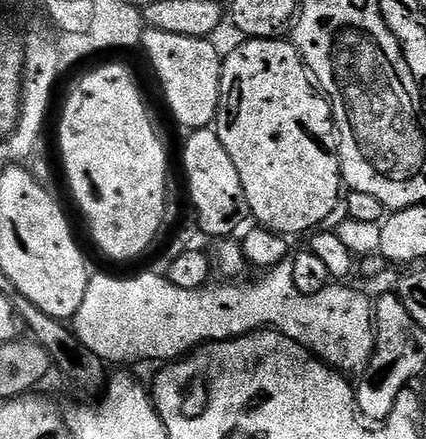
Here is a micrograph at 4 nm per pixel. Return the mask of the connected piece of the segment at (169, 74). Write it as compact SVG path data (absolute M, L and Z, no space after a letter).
M150 28L143 31L141 50L147 53L147 62L163 89L167 110L175 117L176 124L184 126L184 131L187 132L208 129L219 111L223 58L221 50L219 54L213 43L206 38L177 36L173 32Z

